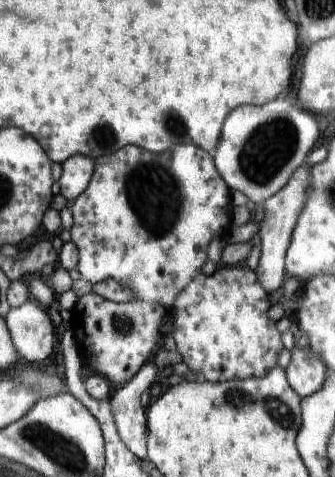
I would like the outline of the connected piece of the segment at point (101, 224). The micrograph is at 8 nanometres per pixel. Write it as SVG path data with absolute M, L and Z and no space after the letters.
M176 144L168 152L154 154L136 146L122 148L122 152L98 157L98 172L90 179L86 196L77 196L71 207L73 225L71 241L77 246L77 270L81 278L92 284L102 280L117 280L137 294L138 301L156 303L163 307L174 304L182 288L198 274L206 262L206 246L220 232L226 235L232 216L230 190L217 171L212 152L192 146Z

